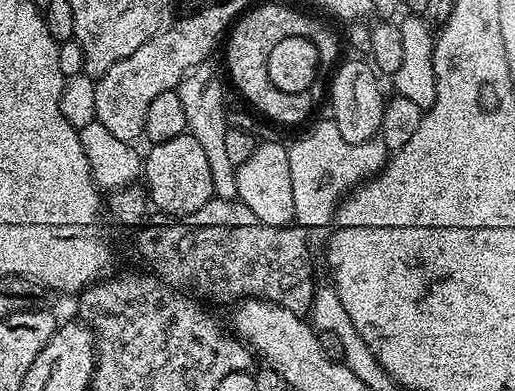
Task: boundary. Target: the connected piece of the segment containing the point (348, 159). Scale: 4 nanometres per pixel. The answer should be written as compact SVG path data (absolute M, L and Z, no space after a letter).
M325 120L319 125L311 124L305 130L307 133L295 145L289 146L296 199L294 221L306 231L322 228L325 230L333 222L334 210L339 201L363 181L377 176L388 160L388 150L381 140L353 145L344 139L344 135L340 135L333 120Z

